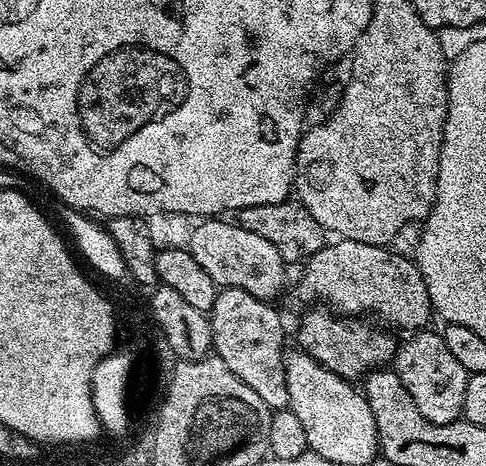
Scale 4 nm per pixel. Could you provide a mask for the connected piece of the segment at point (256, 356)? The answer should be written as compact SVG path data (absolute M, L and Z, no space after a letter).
M226 287L217 290L210 312L212 320L212 346L215 358L221 359L266 405L273 409L287 408L290 393L286 390L284 368L284 323L271 302L254 297L242 289Z

